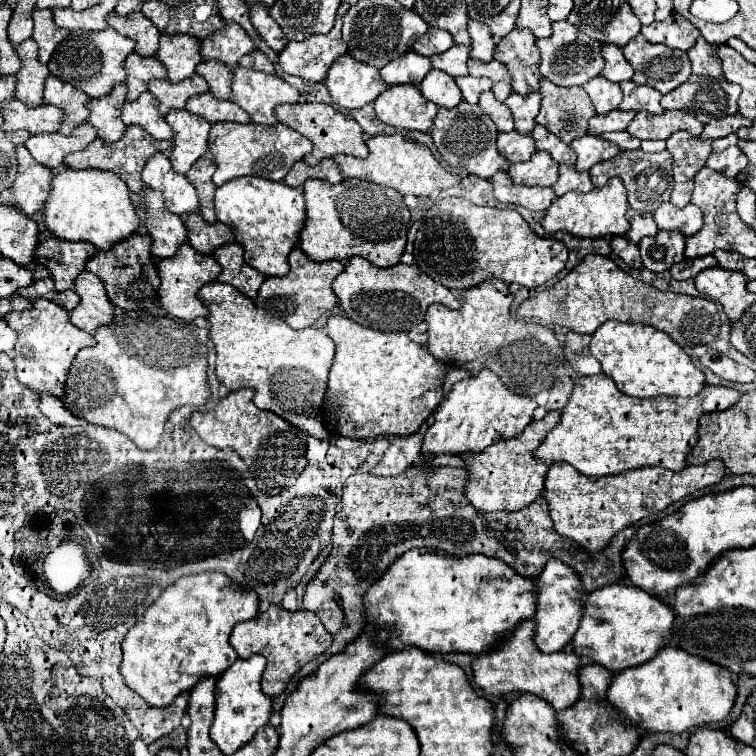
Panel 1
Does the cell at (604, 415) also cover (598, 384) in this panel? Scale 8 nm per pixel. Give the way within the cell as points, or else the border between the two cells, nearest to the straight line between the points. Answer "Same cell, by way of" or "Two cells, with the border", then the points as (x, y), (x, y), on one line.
Same cell, by way of (602, 410)

